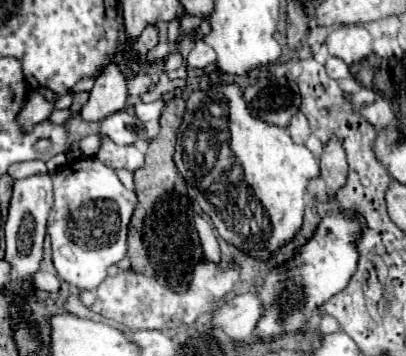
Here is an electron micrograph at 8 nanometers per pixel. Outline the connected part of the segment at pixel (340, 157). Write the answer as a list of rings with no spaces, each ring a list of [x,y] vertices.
[[[336,137],[324,143],[324,151],[320,155],[320,175],[308,183],[308,191],[318,199],[332,199],[336,189],[346,181],[346,153]]]

